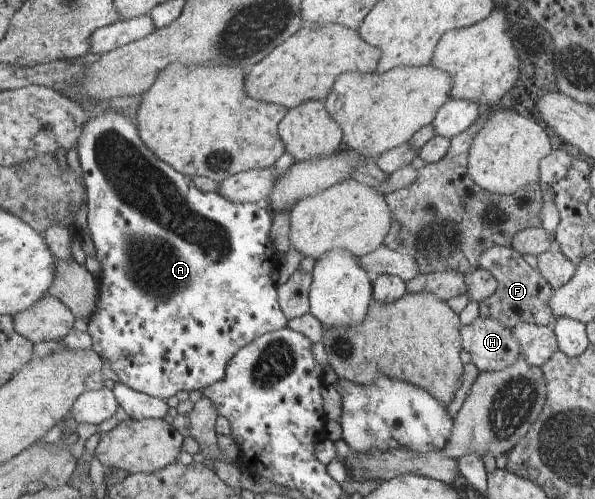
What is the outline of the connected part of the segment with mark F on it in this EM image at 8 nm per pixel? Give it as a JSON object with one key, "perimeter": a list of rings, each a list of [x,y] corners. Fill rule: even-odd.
{"perimeter":[[[494,246],[486,250],[480,258],[480,266],[490,270],[497,278],[497,290],[489,303],[481,305],[479,316],[498,318],[514,329],[522,322],[552,325],[556,316],[551,306],[554,289],[543,278],[538,269],[529,266],[519,251],[513,247]]]}

